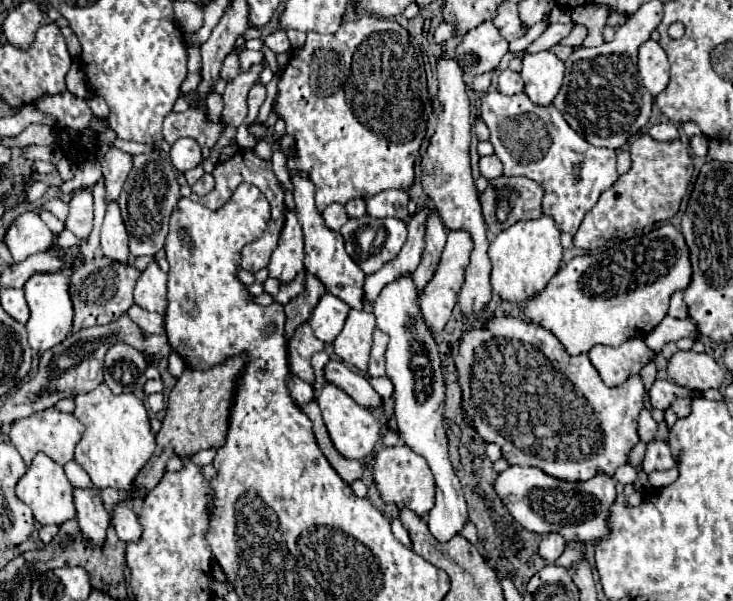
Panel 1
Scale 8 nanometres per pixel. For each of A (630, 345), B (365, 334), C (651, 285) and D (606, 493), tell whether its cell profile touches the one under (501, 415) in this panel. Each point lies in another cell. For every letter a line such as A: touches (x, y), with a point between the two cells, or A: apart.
A: touches (602, 378)
B: apart
C: touches (557, 338)
D: touches (557, 476)

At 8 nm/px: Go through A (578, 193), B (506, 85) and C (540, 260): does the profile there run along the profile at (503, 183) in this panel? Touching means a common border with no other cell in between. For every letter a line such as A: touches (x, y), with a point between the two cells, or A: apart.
A: touches (532, 180)
B: apart
C: touches (517, 222)

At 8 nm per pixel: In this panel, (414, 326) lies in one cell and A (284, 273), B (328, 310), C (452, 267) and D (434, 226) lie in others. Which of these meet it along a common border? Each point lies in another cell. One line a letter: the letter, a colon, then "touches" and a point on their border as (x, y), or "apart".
A: apart
B: apart
C: touches (422, 314)
D: touches (414, 283)

